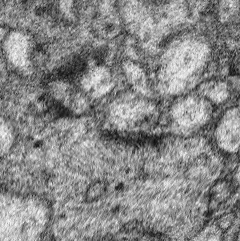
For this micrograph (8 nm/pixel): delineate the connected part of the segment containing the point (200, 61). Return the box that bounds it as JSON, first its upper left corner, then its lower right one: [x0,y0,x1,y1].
[155,27,212,105]

